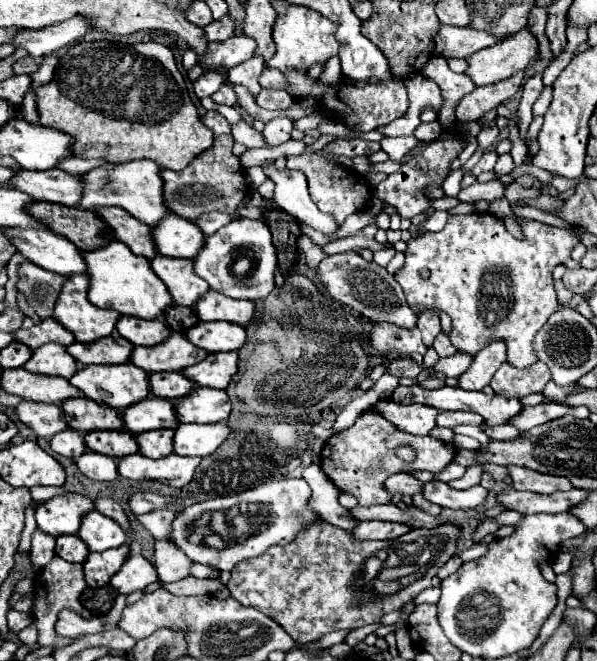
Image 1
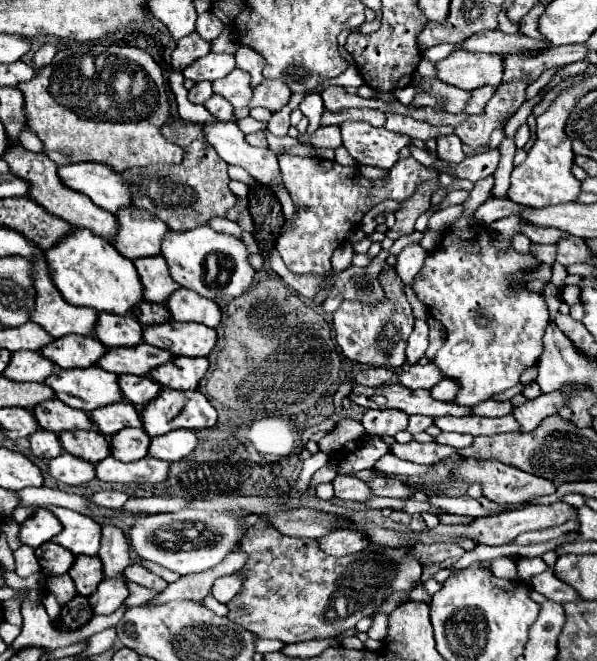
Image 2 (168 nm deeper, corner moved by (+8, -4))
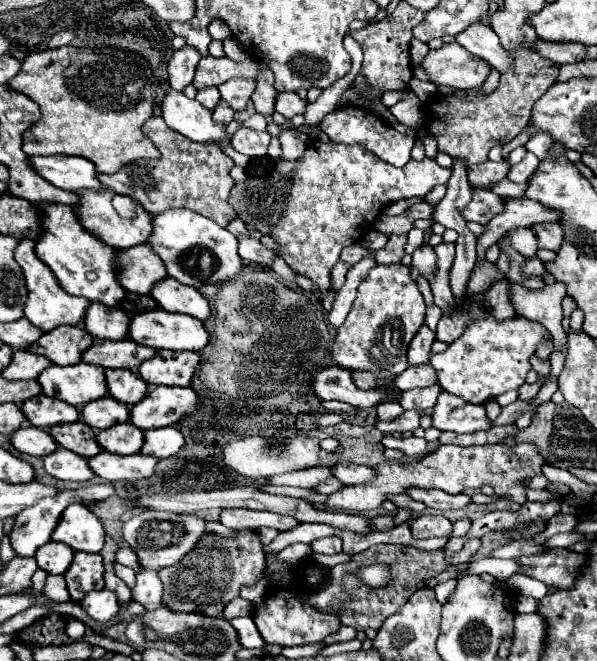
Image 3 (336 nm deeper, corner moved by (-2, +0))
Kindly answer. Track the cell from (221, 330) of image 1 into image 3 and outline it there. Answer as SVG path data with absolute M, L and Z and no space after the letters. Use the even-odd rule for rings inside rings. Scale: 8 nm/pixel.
M162 308L138 314L130 322L130 338L154 350L192 350L208 346L210 334L202 320L188 314L174 314Z

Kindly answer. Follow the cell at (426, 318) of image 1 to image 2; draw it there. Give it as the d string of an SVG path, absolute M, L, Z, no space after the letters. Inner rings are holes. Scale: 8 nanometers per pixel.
M416 320L414 332L410 334L408 348L406 348L406 362L416 364L424 356L426 348L428 348L428 324L426 320Z

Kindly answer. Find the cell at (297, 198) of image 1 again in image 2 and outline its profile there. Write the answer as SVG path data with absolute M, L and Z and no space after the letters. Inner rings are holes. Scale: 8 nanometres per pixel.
M206 122L200 124L204 140L218 152L218 156L228 162L242 166L250 176L266 186L272 186L272 180L280 180L278 158L270 148L254 148L244 140L242 130L230 122Z

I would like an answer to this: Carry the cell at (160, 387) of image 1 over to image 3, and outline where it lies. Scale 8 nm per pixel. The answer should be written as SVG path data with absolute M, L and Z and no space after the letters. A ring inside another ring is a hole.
M106 370L108 380L108 396L124 402L124 404L138 404L148 394L148 382L144 382L132 370Z

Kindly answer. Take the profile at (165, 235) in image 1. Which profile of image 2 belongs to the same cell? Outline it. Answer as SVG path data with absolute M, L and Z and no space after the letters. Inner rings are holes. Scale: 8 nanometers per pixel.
M120 208L116 212L116 222L118 230L112 244L122 256L130 260L160 254L162 236L170 230L150 212L146 212L146 218L130 218L130 208Z

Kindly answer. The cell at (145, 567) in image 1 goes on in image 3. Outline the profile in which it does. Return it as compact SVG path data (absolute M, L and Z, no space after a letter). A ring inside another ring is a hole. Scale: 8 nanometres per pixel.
M106 588L100 592L88 592L80 604L88 612L88 616L92 616L96 622L108 622L120 610L120 602L116 600L116 594L108 592Z

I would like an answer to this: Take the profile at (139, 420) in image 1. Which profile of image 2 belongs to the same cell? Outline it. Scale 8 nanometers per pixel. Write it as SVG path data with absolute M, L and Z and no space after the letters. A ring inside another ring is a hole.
M118 402L118 404L108 404L104 408L96 408L90 412L92 424L98 428L100 434L112 436L114 432L126 428L126 426L136 426L140 428L140 412L130 404L130 402Z

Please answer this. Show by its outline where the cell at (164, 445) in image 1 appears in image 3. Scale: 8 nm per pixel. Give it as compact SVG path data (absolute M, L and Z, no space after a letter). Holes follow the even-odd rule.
M132 422L126 424L114 424L112 428L100 430L96 434L98 444L114 454L138 454L144 446L144 432L136 428Z

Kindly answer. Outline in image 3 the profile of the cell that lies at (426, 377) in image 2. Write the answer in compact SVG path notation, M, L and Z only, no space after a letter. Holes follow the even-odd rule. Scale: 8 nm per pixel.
M430 364L424 366L410 366L406 368L394 382L394 386L398 390L408 390L408 388L424 388L424 386L432 386L438 382L436 370Z

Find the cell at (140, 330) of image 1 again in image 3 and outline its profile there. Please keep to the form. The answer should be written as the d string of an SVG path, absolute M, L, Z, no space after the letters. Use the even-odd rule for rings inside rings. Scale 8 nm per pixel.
M90 304L84 328L98 340L126 340L130 316L122 308L110 308L104 304Z

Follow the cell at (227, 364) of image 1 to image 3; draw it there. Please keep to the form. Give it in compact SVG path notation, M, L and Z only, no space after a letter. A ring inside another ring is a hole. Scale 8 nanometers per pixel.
M158 350L154 358L140 364L138 374L148 384L164 386L190 386L196 368L200 366L198 352L172 352Z

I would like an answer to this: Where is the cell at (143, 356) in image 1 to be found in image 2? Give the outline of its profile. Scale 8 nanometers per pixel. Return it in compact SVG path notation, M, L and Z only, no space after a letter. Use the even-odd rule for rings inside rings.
M136 344L130 348L110 348L96 362L96 366L114 374L136 374L148 376L148 372L160 364L166 364L172 358L170 352L154 348L150 344Z

